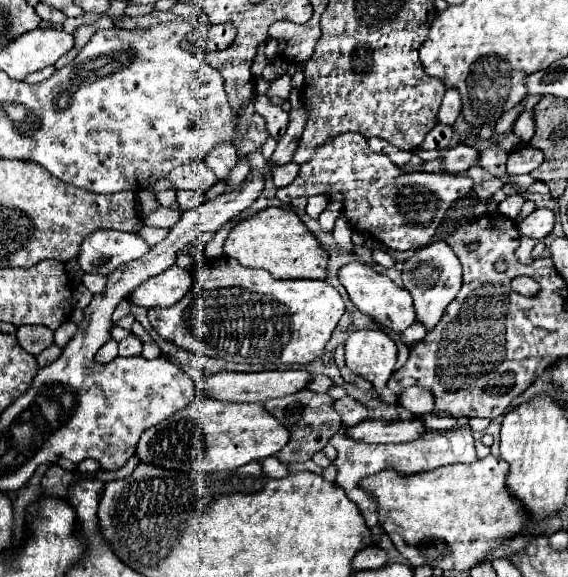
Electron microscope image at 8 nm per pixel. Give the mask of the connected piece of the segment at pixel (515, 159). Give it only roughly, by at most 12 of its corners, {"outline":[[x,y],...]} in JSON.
{"outline":[[538,148],[510,152],[510,176],[530,174],[544,160]]}

